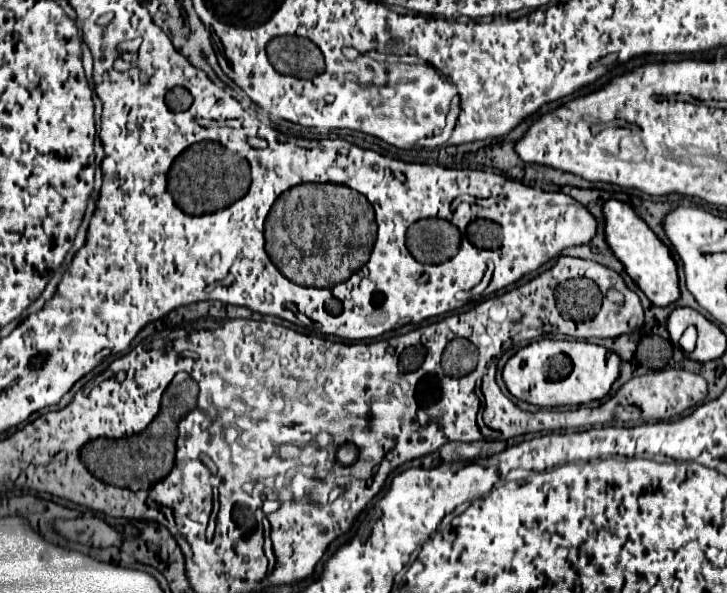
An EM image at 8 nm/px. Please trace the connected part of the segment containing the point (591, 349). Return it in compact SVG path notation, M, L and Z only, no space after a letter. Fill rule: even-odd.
M539 340L521 348L503 368L507 390L541 408L579 406L601 400L609 394L613 382L621 374L621 358L603 348L581 340Z

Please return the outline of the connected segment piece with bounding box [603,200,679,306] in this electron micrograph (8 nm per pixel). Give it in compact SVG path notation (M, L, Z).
M607 200L603 204L603 218L605 218L605 242L615 254L615 258L623 266L627 266L627 274L633 278L633 282L655 306L673 304L679 298L679 278L669 248L653 234L653 230L633 212L633 208L627 202Z

